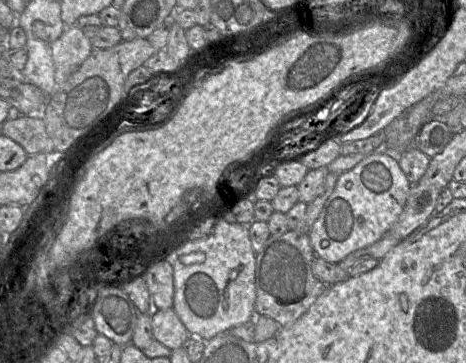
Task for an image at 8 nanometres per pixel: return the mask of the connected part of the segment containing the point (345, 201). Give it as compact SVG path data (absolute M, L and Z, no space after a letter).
M385 153L370 154L353 169L339 175L333 193L325 202L309 232L316 256L331 263L339 263L352 252L379 241L389 232L403 212L410 187L411 183L398 161Z

